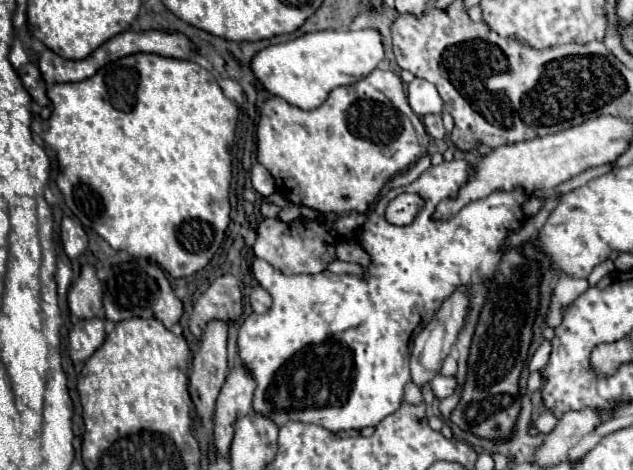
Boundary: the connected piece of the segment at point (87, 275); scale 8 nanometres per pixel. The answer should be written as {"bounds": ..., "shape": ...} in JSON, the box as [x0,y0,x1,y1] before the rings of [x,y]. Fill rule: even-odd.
{"bounds":[69,265,103,319],"shape":[[[85,265],[81,269],[81,277],[77,283],[69,289],[69,309],[79,319],[91,319],[101,313],[103,291],[101,281],[97,279],[97,273],[91,265]]]}

